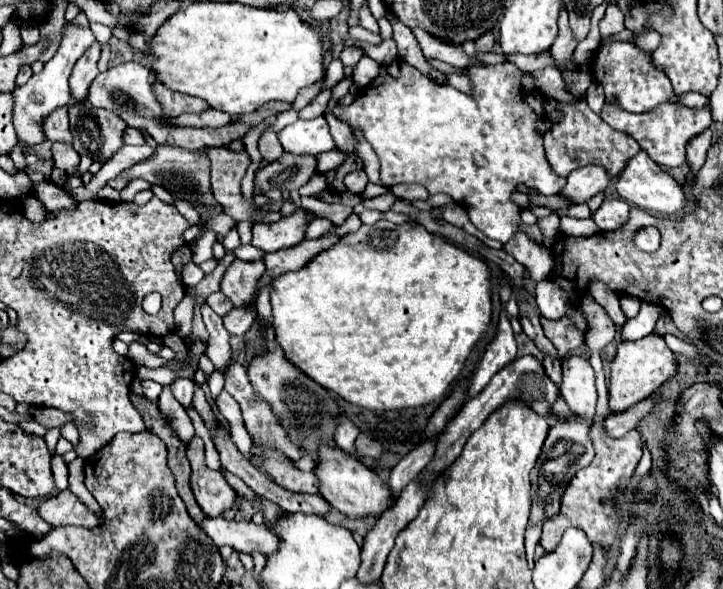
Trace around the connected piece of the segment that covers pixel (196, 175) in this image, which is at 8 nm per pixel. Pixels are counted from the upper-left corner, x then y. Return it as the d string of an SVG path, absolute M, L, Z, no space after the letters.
M158 146L152 158L130 166L128 170L120 172L114 180L108 180L108 184L120 192L134 178L144 178L150 184L158 184L166 188L168 192L176 192L182 200L190 202L200 216L216 216L222 212L220 202L212 196L212 190L210 190L210 160L200 152L192 152L176 146Z

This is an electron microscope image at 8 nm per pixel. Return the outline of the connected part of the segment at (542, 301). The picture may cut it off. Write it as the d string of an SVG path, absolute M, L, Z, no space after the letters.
M544 280L544 282L536 284L536 304L538 304L542 316L554 320L554 318L566 314L568 294L554 280Z

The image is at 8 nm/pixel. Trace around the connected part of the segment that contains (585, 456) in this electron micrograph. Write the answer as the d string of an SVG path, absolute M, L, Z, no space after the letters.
M582 418L570 420L570 422L556 422L550 428L550 434L544 442L542 454L534 466L534 470L530 472L530 484L532 484L532 508L530 508L530 520L528 526L540 526L546 520L550 520L552 516L556 516L560 512L560 500L562 494L568 486L568 482L572 480L572 476L586 468L592 460L594 460L594 446L592 446L592 438L590 438L590 430L592 424L588 424Z

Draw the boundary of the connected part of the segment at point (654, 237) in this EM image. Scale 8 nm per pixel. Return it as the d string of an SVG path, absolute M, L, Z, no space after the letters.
M648 226L648 228L642 228L636 232L634 236L634 244L640 248L640 250L646 250L646 252L656 252L658 246L660 246L660 234L656 228Z

